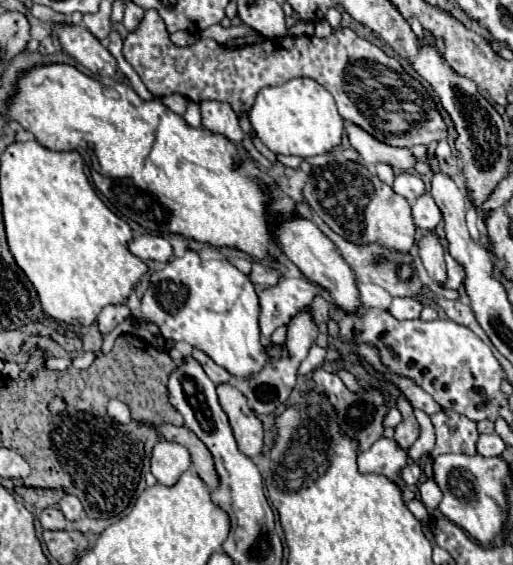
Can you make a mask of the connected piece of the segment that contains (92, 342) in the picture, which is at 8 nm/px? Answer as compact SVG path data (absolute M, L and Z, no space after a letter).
M96 323L86 327L86 345L84 345L84 351L94 351L96 353L102 347L102 341L104 341L104 335L98 331Z

